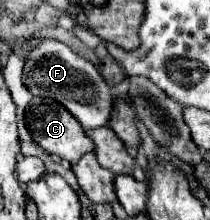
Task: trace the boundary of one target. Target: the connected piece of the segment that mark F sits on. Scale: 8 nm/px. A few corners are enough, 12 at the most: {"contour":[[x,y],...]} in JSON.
{"contour":[[58,40],[26,58],[34,96],[66,106],[84,130],[108,126],[112,88]]}

